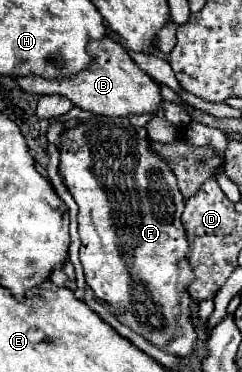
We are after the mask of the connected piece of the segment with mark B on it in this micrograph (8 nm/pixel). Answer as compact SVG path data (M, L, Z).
M106 37L104 41L94 41L88 45L88 51L96 57L84 73L70 77L68 81L48 81L44 77L20 77L18 83L24 91L36 95L64 95L76 107L92 111L96 115L108 117L132 117L132 115L158 115L164 107L164 97L160 93L160 83L144 73L128 55L128 51L118 43Z

